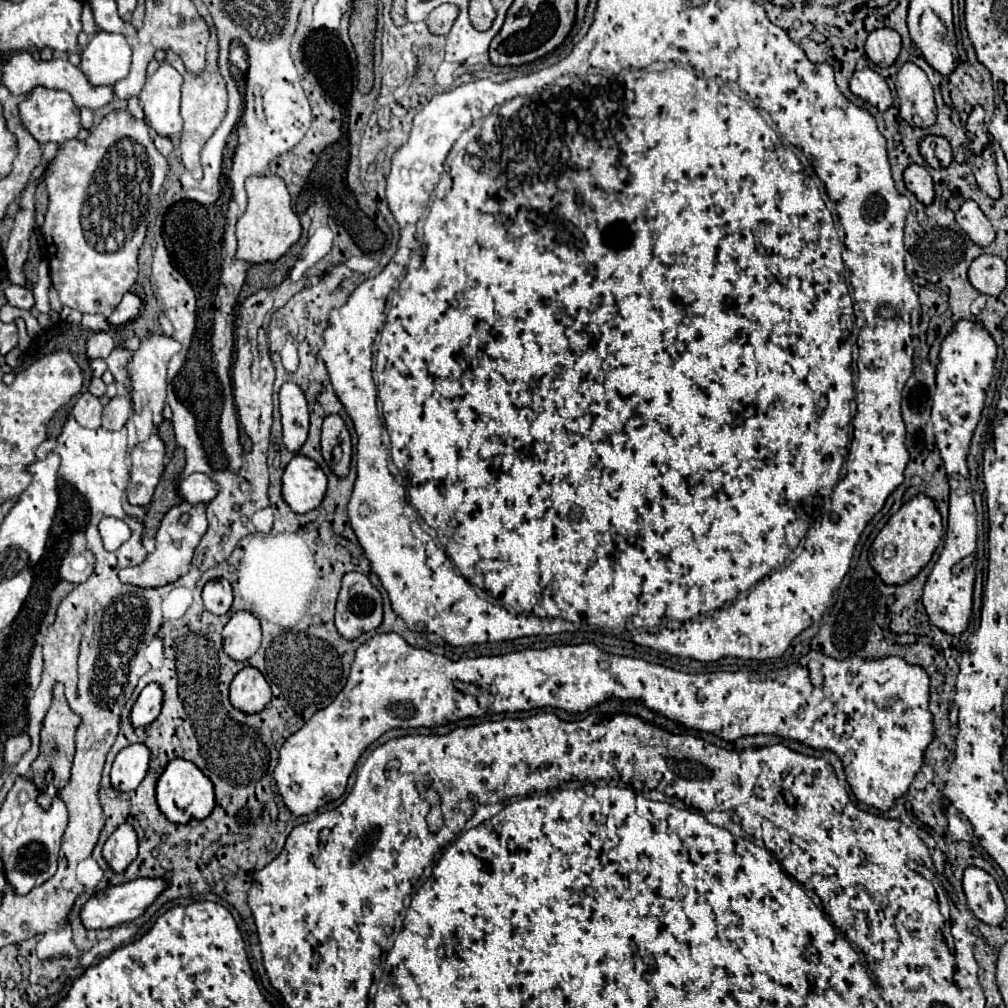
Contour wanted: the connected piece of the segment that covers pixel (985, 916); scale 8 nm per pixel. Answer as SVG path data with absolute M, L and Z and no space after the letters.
M968 867L964 871L964 893L970 911L988 925L1000 925L1006 915L1004 897L996 881L978 867Z

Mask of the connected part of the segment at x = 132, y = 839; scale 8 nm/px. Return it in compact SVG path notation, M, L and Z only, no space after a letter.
M122 823L104 843L102 849L104 859L108 861L110 869L116 873L124 873L124 869L136 859L138 855L138 837L130 823Z

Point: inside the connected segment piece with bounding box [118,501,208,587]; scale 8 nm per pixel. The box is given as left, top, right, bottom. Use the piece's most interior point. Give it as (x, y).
(175, 541)

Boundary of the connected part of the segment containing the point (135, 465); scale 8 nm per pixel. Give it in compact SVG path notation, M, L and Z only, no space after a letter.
M152 433L148 441L138 443L132 449L132 467L130 467L130 485L128 501L130 505L148 507L152 493L164 471L164 443L158 433Z

